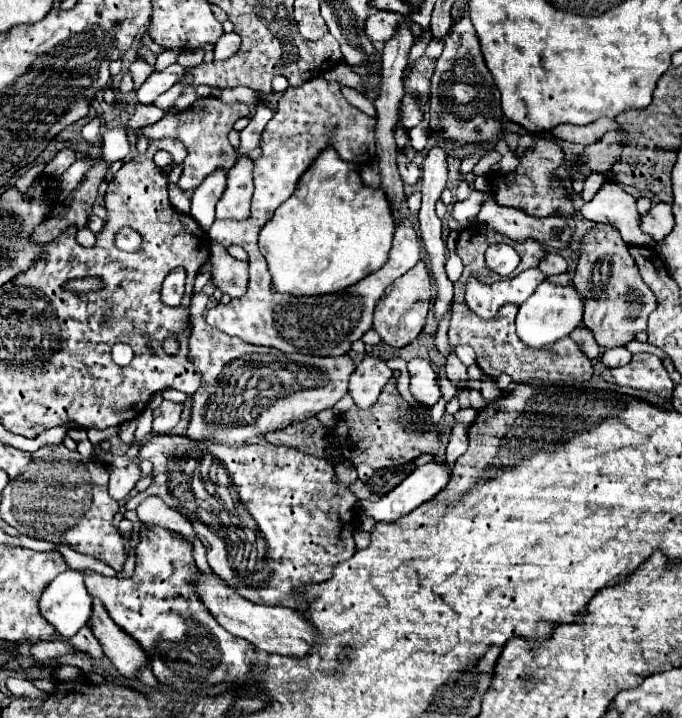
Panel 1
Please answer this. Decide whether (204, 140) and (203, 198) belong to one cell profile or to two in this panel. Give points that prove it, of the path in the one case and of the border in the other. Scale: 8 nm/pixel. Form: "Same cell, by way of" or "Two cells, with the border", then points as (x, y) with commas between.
Two cells, with the border (194, 190), (210, 174), (216, 173), (216, 170), (227, 171)

